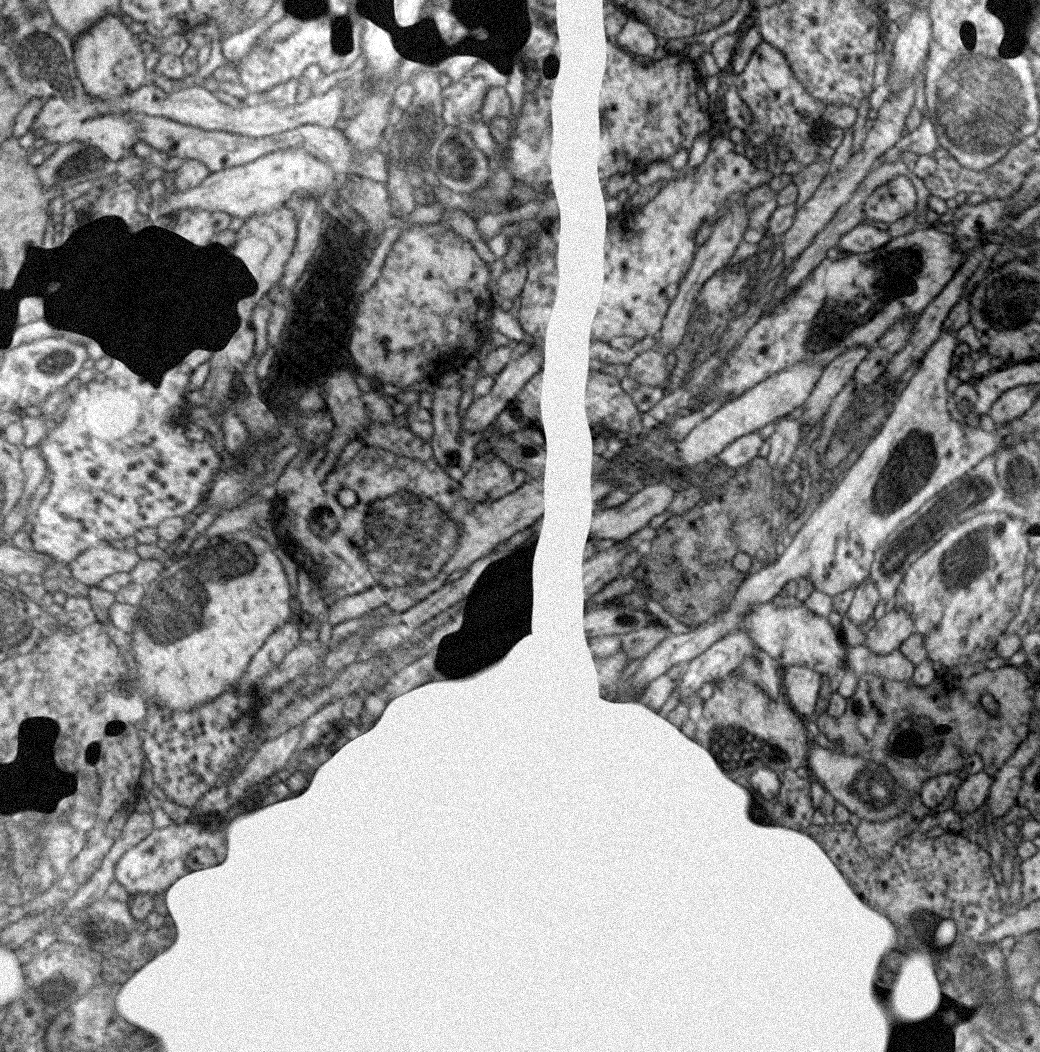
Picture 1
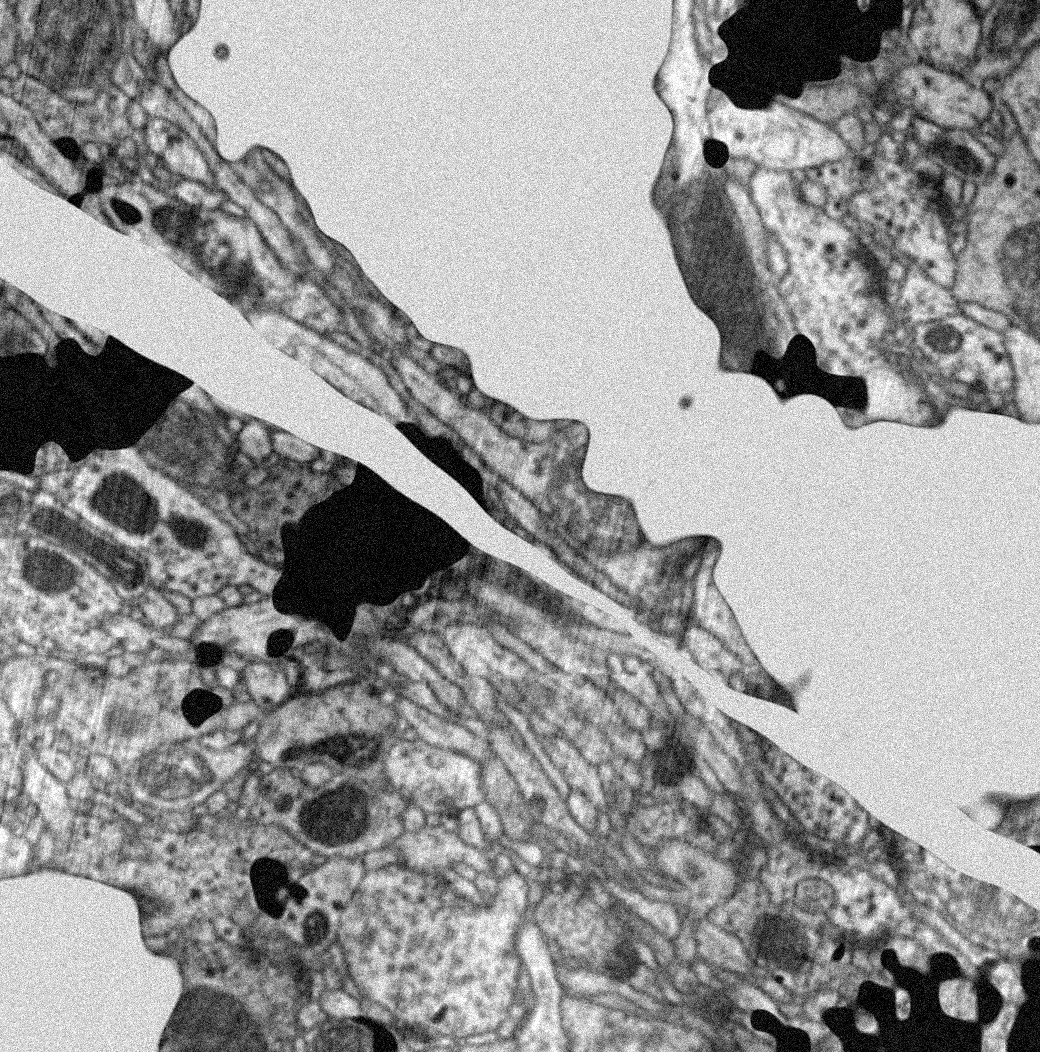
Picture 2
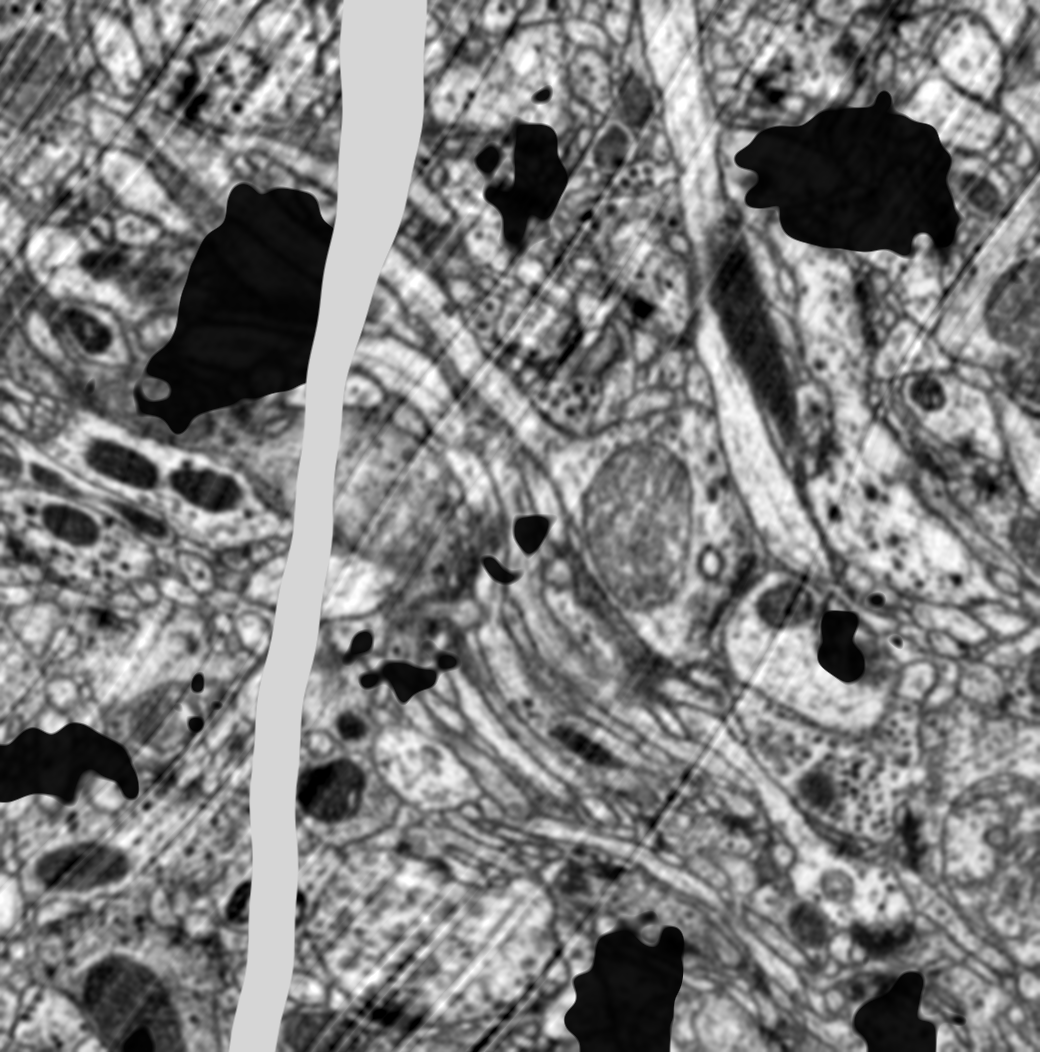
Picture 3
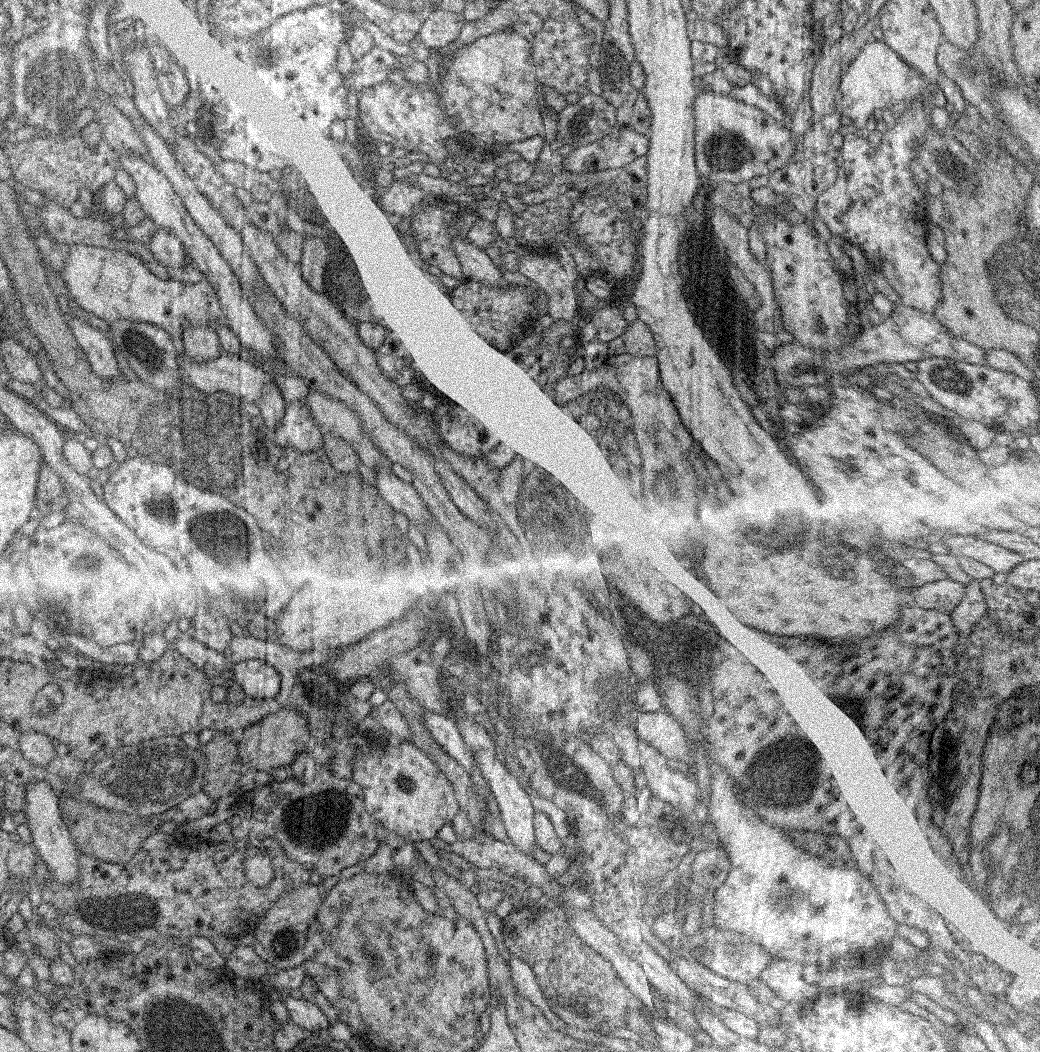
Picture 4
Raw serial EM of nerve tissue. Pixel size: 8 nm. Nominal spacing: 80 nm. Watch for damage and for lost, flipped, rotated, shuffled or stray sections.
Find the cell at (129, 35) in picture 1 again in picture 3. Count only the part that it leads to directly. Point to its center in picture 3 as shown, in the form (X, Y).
(970, 57)

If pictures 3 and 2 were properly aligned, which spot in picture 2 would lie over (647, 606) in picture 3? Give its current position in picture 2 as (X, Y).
(619, 560)

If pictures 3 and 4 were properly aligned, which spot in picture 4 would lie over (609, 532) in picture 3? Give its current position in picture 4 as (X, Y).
(549, 536)

